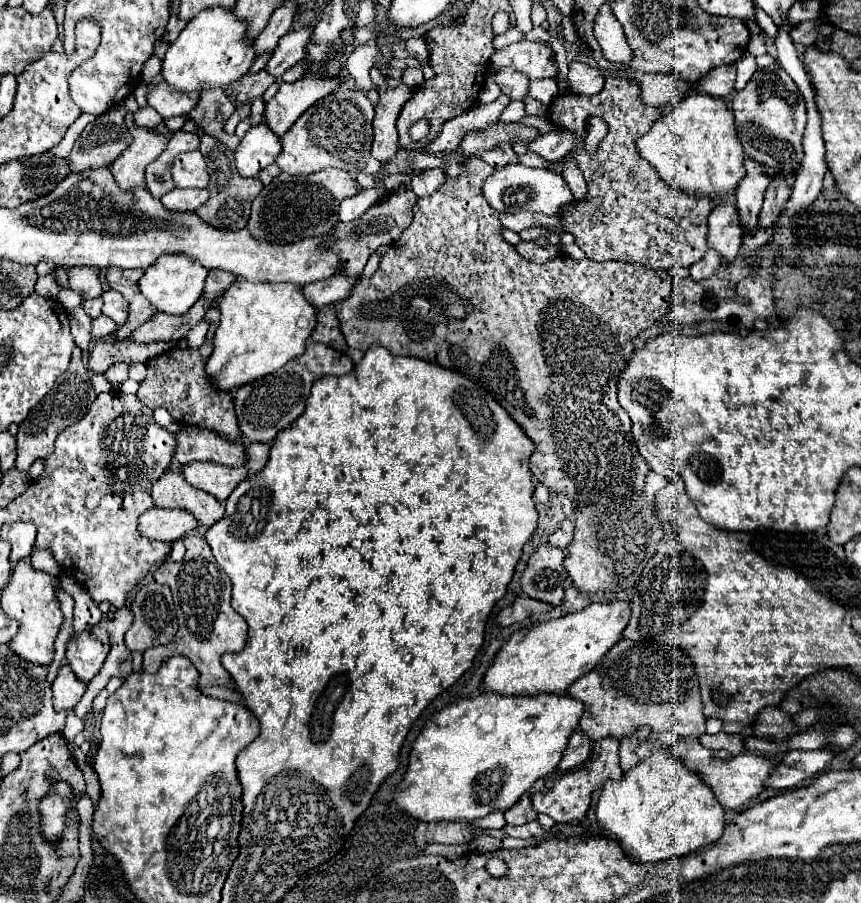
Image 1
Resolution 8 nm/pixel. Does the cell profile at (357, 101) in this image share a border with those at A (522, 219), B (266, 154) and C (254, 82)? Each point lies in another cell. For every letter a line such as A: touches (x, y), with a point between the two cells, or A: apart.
A: apart
B: touches (281, 149)
C: apart

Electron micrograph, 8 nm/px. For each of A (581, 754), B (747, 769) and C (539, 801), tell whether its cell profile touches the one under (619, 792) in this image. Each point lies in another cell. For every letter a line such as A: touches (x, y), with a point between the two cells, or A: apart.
A: apart
B: touches (698, 776)
C: touches (612, 779)

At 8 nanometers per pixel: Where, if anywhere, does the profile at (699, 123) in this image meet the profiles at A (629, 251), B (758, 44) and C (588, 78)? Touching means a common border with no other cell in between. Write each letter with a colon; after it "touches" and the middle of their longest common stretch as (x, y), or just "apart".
A: touches (657, 172)
B: apart
C: apart

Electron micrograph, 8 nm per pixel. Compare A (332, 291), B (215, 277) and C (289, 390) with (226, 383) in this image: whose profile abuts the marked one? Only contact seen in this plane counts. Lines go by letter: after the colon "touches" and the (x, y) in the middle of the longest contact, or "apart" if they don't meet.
A: touches (307, 300)
B: touches (228, 286)
C: touches (273, 372)

